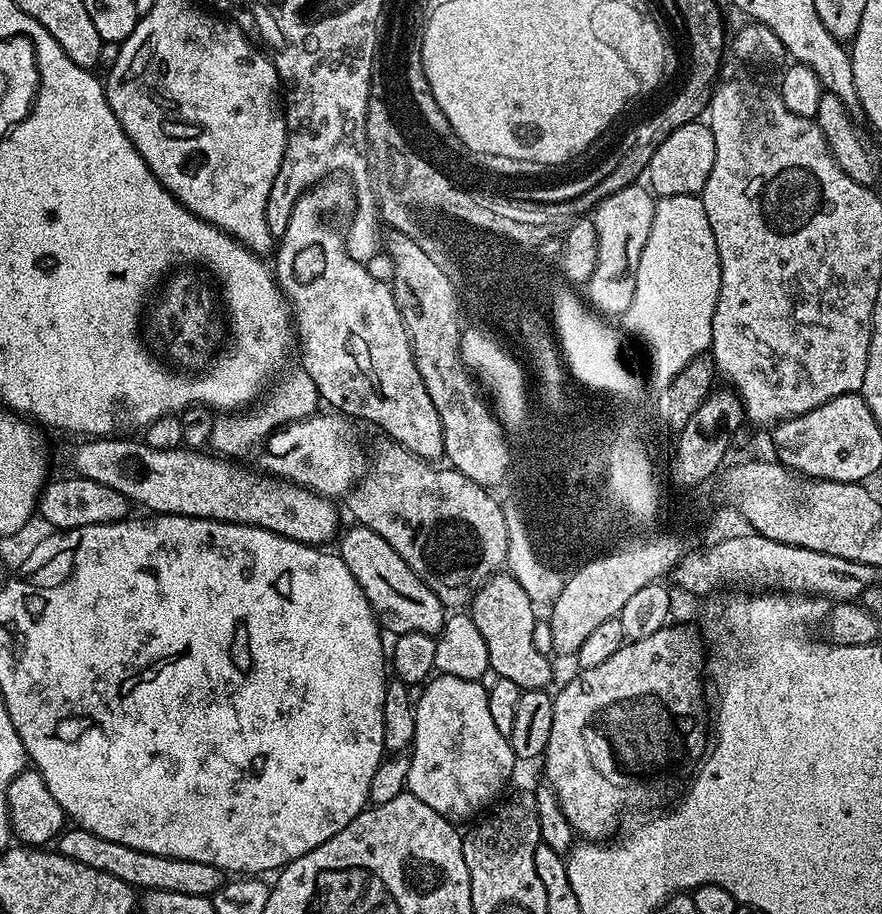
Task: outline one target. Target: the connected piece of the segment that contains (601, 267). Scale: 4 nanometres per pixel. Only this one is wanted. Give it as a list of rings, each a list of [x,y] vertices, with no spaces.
[[[634,183],[626,186],[626,190],[618,190],[618,194],[610,194],[610,198],[598,204],[591,213],[594,230],[598,230],[598,262],[594,262],[594,274],[590,274],[586,285],[586,300],[605,318],[623,317],[630,306],[630,298],[634,298],[638,258],[642,258],[646,238],[650,238],[655,209],[653,193]]]

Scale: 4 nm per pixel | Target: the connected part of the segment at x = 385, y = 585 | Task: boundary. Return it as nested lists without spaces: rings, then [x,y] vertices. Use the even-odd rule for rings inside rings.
[[[345,527],[339,537],[338,555],[342,562],[346,562],[350,574],[354,574],[358,586],[362,586],[362,594],[366,594],[381,629],[391,634],[425,632],[436,636],[444,629],[446,619],[446,609],[438,594],[434,594],[434,590],[430,590],[430,586],[426,586],[426,582],[402,562],[386,538],[374,534],[369,528],[351,527]]]

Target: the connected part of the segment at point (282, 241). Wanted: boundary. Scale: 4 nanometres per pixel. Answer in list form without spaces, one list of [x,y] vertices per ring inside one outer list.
[[[325,178],[319,184],[313,184],[308,191],[298,198],[298,202],[290,214],[290,222],[286,226],[286,230],[278,238],[278,243],[274,248],[274,257],[276,256],[276,264],[274,263],[276,283],[279,284],[280,291],[284,293],[289,305],[294,309],[294,316],[298,321],[298,348],[300,344],[299,367],[312,379],[314,386],[319,392],[322,394],[326,393],[326,400],[329,400],[336,407],[333,409],[339,410],[345,417],[353,418],[352,416],[361,416],[362,419],[369,420],[372,424],[377,424],[388,435],[385,437],[389,441],[402,445],[403,448],[410,450],[418,458],[429,462],[439,461],[444,456],[442,422],[438,418],[438,410],[434,410],[434,402],[430,402],[430,394],[426,390],[426,382],[422,382],[422,374],[418,374],[418,366],[412,353],[412,343],[400,313],[400,304],[396,300],[396,293],[387,283],[374,278],[369,273],[366,264],[359,264],[353,258],[346,243],[344,223],[351,218],[352,212],[354,216],[354,213],[357,211],[358,196],[354,191],[353,185],[347,179],[344,179],[345,181],[336,179],[340,178]]]

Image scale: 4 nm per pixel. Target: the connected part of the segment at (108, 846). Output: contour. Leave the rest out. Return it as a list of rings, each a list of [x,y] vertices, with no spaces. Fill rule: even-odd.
[[[72,826],[61,832],[54,848],[66,858],[82,862],[82,866],[94,866],[94,870],[103,870],[106,874],[114,874],[114,878],[122,878],[122,882],[137,890],[174,890],[178,894],[211,896],[226,883],[225,873],[213,864],[146,854],[142,850],[134,850],[134,846],[122,846],[122,842],[98,838],[98,834],[90,834],[90,830],[85,828]]]

